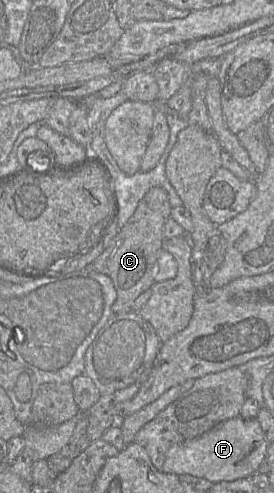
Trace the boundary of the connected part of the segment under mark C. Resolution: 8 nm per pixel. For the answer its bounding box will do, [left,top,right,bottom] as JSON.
[85,187,172,314]

